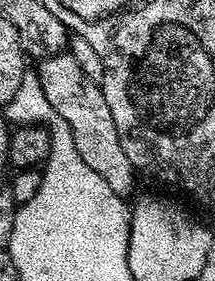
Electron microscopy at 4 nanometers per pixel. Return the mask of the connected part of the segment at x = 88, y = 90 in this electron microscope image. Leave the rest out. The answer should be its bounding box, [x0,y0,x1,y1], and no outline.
[38,53,138,198]

